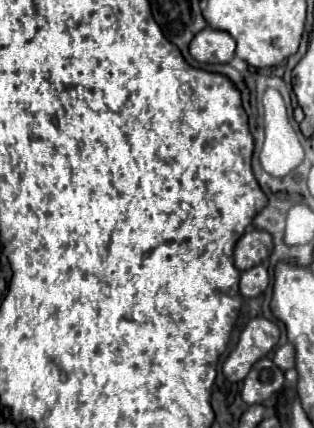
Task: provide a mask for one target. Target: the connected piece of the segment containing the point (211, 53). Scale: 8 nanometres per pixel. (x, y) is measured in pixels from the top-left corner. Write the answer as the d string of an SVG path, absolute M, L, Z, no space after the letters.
M206 28L190 42L190 54L198 62L206 64L228 64L234 58L236 42L228 32Z

